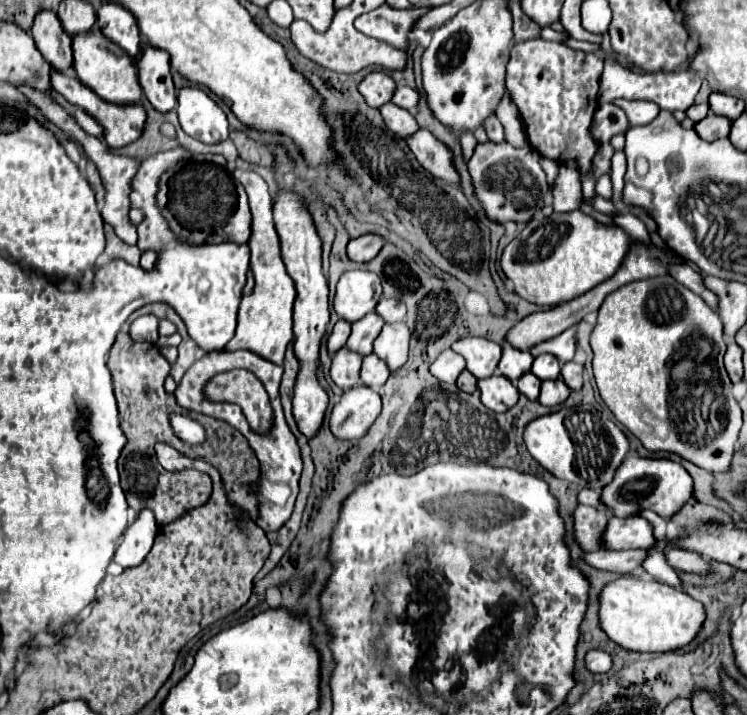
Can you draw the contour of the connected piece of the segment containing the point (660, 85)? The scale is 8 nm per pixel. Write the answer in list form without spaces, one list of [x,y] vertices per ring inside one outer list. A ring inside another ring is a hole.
[[[608,32],[602,34],[602,49],[608,57],[604,61],[603,74],[599,83],[598,101],[613,102],[617,98],[625,100],[649,100],[655,102],[661,110],[687,110],[701,88],[701,78],[695,72],[673,72],[673,74],[639,74],[622,67],[613,58],[614,51],[611,48],[610,35]]]

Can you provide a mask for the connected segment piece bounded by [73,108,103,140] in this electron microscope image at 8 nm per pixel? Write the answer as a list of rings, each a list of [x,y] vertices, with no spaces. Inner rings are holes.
[[[77,108],[73,116],[75,116],[77,124],[79,124],[87,134],[91,134],[91,136],[95,136],[95,138],[103,140],[103,126],[99,126],[99,124],[95,122],[95,118],[93,118],[93,116],[89,116],[83,108]]]

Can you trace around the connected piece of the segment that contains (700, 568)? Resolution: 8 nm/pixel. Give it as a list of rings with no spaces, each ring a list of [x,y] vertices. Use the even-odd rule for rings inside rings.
[[[667,548],[665,556],[667,556],[667,562],[677,570],[695,572],[695,574],[707,574],[709,572],[709,562],[703,556],[697,556],[695,552],[679,550],[679,548]]]

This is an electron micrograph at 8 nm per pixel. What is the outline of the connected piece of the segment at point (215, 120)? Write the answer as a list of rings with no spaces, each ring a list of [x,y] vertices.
[[[185,86],[179,90],[177,114],[183,132],[205,144],[217,144],[229,138],[225,112],[199,88]]]

